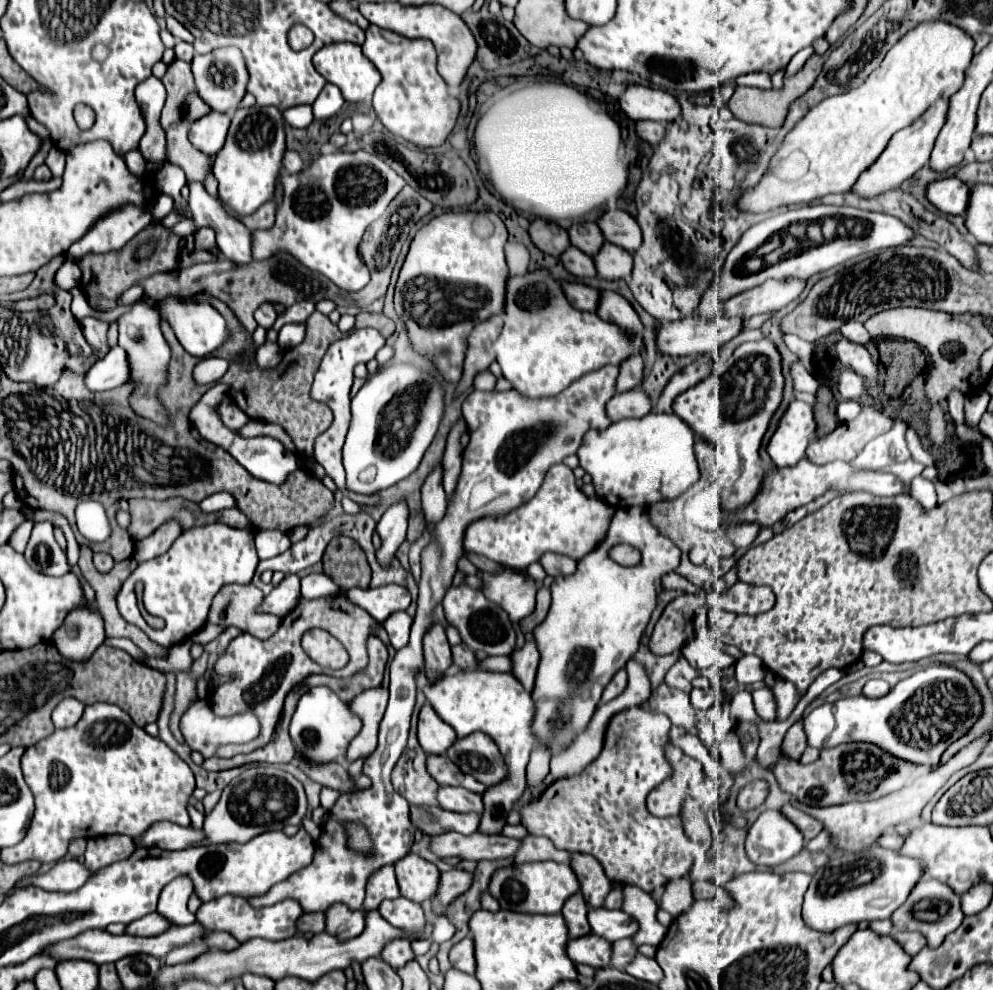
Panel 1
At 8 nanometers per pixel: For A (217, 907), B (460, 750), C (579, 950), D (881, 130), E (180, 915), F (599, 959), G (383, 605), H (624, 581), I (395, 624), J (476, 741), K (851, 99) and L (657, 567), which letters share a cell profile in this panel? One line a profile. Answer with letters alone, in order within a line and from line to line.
A
B J
C F
D K
E
G
H L
I

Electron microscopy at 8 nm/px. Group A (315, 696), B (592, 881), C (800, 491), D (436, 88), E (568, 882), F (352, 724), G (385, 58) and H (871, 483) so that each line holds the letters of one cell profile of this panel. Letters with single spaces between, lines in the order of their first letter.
A F
B
C H
D G
E

